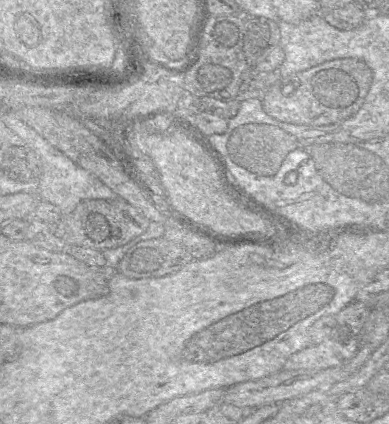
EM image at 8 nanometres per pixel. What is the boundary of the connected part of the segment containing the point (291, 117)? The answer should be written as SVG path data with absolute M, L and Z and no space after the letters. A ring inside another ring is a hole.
M338 58L278 81L263 95L267 115L285 123L325 126L343 121L362 106L372 83L372 70L358 58Z

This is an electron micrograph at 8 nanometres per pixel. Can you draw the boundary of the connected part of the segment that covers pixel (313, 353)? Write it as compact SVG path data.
M334 337L319 344L309 345L294 354L285 362L283 369L326 369L337 367L352 359L359 348L357 337L348 341L338 341Z

